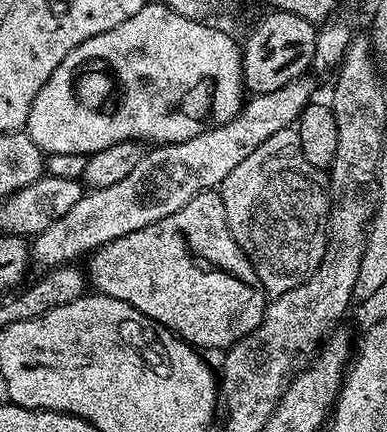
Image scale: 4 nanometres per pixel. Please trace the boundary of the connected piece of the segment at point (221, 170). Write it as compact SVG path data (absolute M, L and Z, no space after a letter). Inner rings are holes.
M303 76L284 84L284 88L276 88L276 92L247 97L238 115L228 120L228 124L200 132L200 136L192 136L192 140L167 142L147 149L140 164L136 164L124 180L109 188L83 193L82 198L76 200L76 205L56 220L56 224L37 234L32 242L33 261L35 258L40 265L46 266L42 268L73 263L78 260L74 258L81 254L89 255L120 236L128 236L128 232L148 228L148 224L156 224L156 220L164 220L164 216L172 216L172 212L176 212L176 208L184 208L192 196L221 187L228 172L238 167L247 156L252 156L252 152L264 144L268 136L276 136L276 132L297 123L300 112L315 97L314 86L308 79Z

